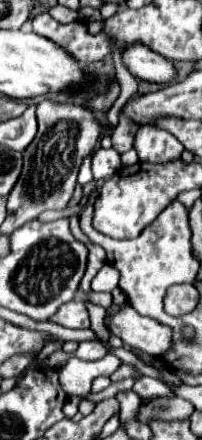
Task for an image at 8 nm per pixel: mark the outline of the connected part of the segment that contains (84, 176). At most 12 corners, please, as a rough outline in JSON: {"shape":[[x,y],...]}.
{"shape":[[88,155],[81,164],[79,185],[93,181],[92,156]]}

